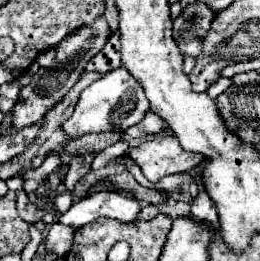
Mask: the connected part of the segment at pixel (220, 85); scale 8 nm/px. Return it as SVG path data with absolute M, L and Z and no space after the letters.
M218 78L218 80L216 80L216 82L212 82L212 84L214 84L214 86L212 86L212 88L208 88L206 92L208 92L208 96L210 96L212 100L216 100L216 98L218 98L218 96L220 96L228 86L230 86L230 78Z

